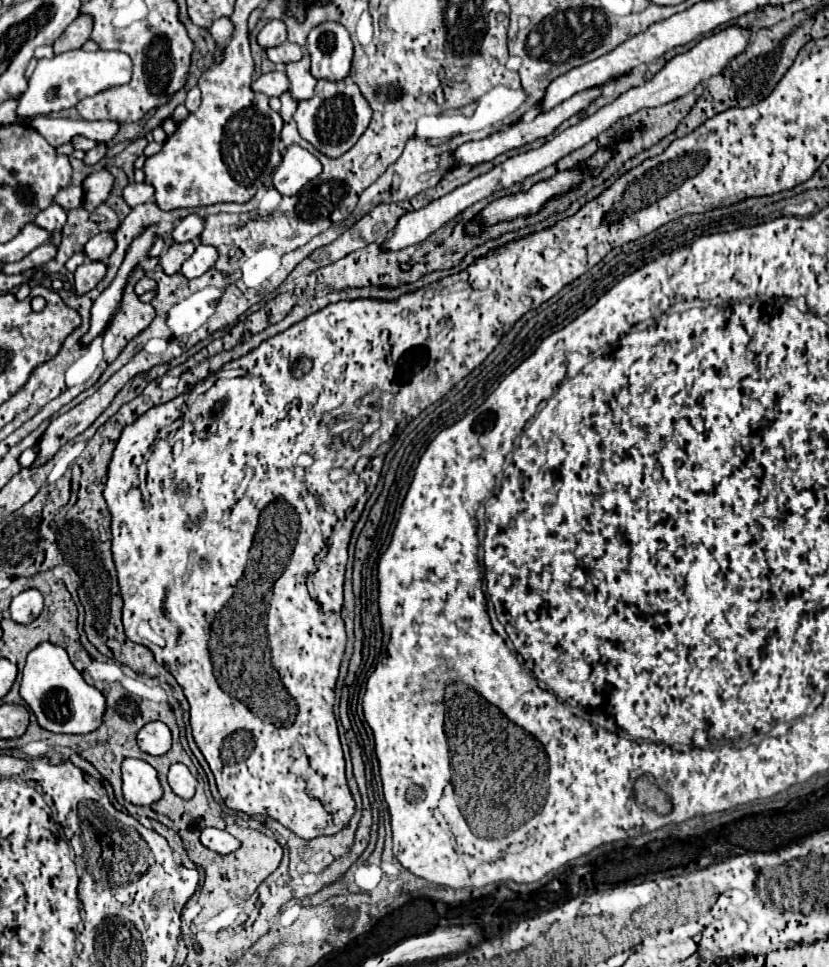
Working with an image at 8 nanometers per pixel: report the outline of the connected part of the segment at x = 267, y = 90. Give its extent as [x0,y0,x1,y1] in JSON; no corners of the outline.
[251,72,289,96]

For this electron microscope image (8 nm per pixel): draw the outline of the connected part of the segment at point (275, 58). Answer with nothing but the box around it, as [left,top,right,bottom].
[265,42,303,62]

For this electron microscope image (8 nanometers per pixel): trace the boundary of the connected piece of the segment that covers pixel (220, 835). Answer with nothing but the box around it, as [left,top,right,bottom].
[201,828,241,854]

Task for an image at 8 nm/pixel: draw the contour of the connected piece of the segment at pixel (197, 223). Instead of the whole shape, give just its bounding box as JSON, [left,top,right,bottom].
[173,214,203,242]

